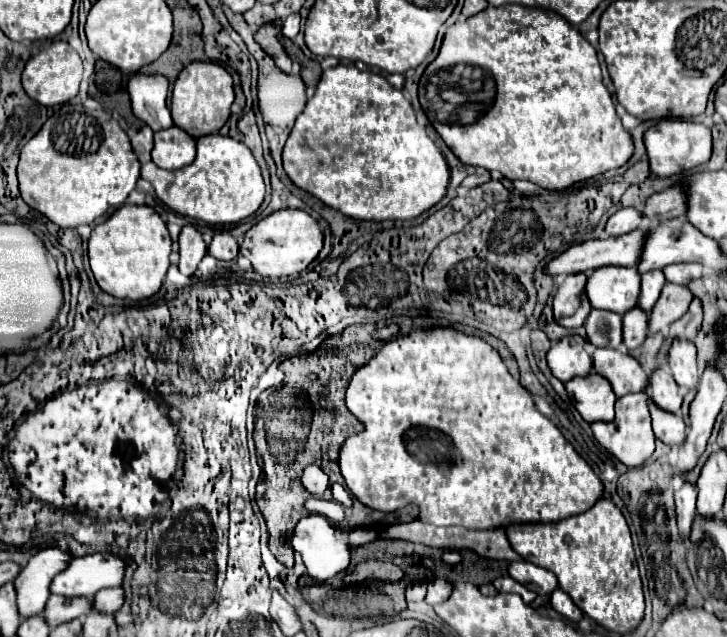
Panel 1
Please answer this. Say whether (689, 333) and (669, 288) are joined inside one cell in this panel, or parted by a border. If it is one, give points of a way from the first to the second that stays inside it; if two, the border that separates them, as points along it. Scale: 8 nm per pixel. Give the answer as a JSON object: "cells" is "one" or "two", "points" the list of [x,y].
{"cells":"two","points":[[667,333],[669,328],[671,328],[671,326],[676,321],[679,321],[688,312],[690,303],[692,302],[692,299],[695,296]]}

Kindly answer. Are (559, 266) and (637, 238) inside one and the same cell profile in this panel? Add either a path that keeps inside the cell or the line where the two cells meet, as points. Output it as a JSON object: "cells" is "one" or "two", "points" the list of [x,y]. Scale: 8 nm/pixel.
{"cells":"one","points":[[561,266],[621,254]]}

